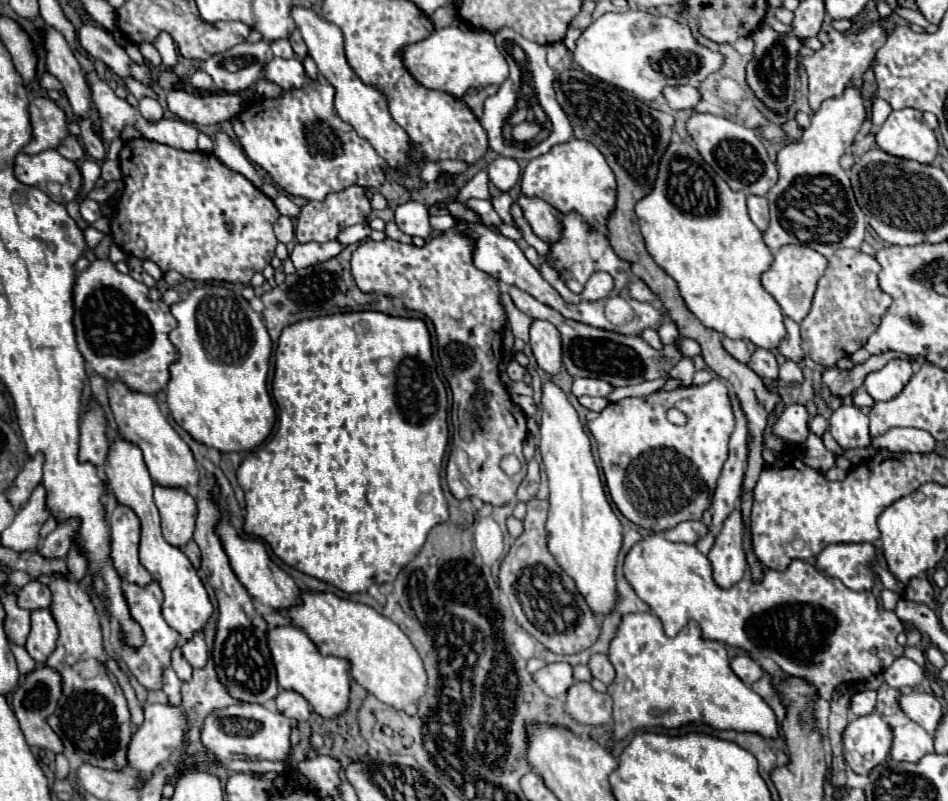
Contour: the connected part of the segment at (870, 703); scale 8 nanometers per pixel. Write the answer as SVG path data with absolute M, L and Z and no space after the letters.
M861 691L851 699L851 711L853 711L855 717L869 715L869 713L875 711L875 703L877 703L875 691Z

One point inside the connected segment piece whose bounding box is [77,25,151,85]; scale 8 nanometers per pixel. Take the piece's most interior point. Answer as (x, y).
(100, 44)

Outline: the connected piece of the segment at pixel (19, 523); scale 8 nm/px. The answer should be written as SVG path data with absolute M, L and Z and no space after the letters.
M39 485L23 509L17 513L15 521L1 533L1 545L15 553L33 551L39 545L39 529L49 519L45 507L45 487Z

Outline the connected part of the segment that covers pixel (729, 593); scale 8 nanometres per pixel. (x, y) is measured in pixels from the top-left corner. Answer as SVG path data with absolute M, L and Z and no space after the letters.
M655 533L655 535L649 535L645 539L641 539L631 551L629 555L625 557L625 565L623 565L623 571L625 571L625 577L629 579L629 583L633 585L633 589L637 591L637 595L653 609L653 613L663 621L663 627L665 627L665 633L669 637L675 637L689 621L695 621L699 627L701 627L701 637L703 639L711 639L711 641L719 641L719 643L725 643L725 645L731 645L731 647L737 647L737 649L743 649L743 651L755 651L755 659L765 659L769 665L775 665L775 669L781 673L781 675L789 675L789 677L799 677L803 679L805 683L809 683L811 687L815 687L819 699L825 699L825 701L831 701L833 693L837 687L841 685L847 685L847 683L861 683L865 679L869 679L871 675L879 675L881 671L885 671L897 657L903 655L903 647L897 645L897 635L903 631L903 625L901 621L897 619L897 615L893 611L883 611L879 609L877 605L877 599L873 597L873 593L869 591L851 591L847 589L839 579L833 579L833 577L827 577L823 573L819 573L811 563L805 563L805 561L793 561L785 571L771 571L771 569L765 569L763 571L763 579L761 581L753 581L751 577L745 577L741 579L739 583L735 583L731 589L721 589L713 577L711 577L711 563L709 559L695 547L695 545L689 545L689 543L673 543L673 541L667 541L661 533Z

